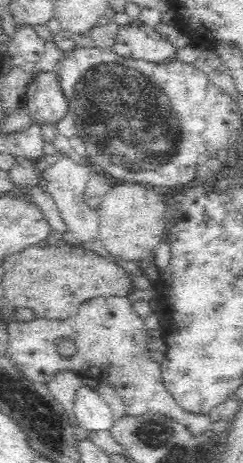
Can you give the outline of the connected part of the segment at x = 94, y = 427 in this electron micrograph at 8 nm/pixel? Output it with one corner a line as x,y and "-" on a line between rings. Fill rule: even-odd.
81,386
74,402
74,418
76,425
87,431
109,431
116,420
113,418
108,404
99,394

